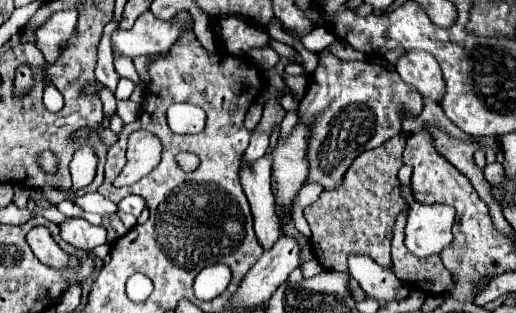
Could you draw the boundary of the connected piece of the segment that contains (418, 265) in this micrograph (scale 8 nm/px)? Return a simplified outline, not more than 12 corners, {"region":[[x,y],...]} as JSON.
{"region":[[399,215],[393,241],[393,273],[429,295],[451,285],[439,255],[419,259],[403,243],[405,219]]}

